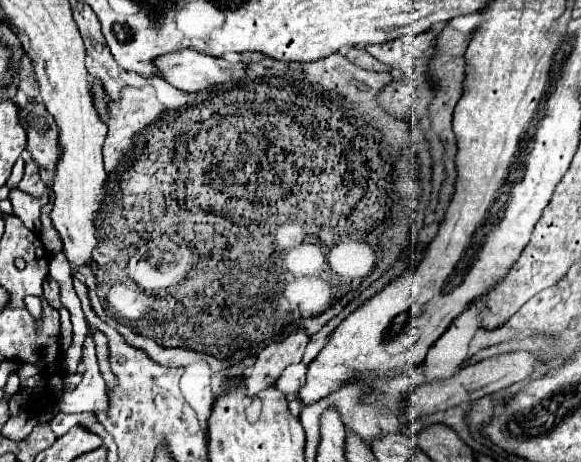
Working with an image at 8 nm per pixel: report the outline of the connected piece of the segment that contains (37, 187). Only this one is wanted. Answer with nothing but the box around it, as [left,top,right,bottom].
[18,158,48,198]

